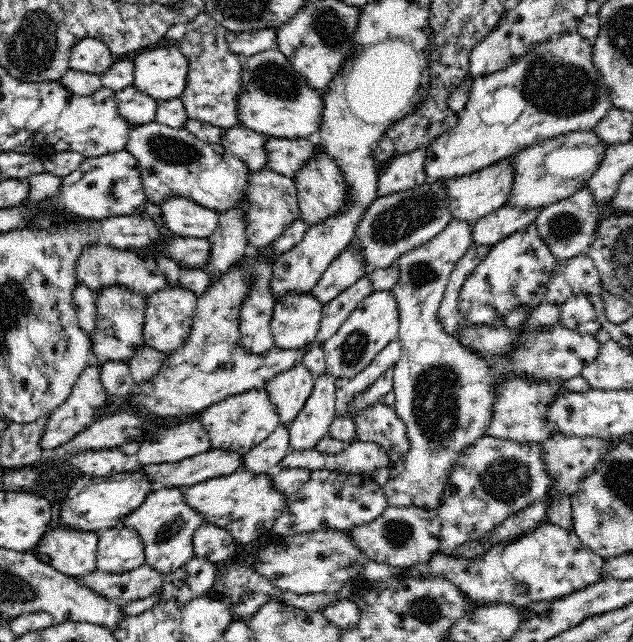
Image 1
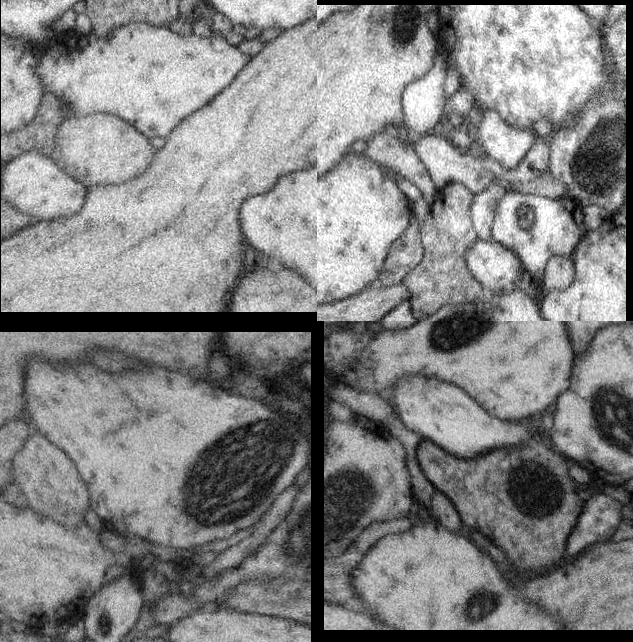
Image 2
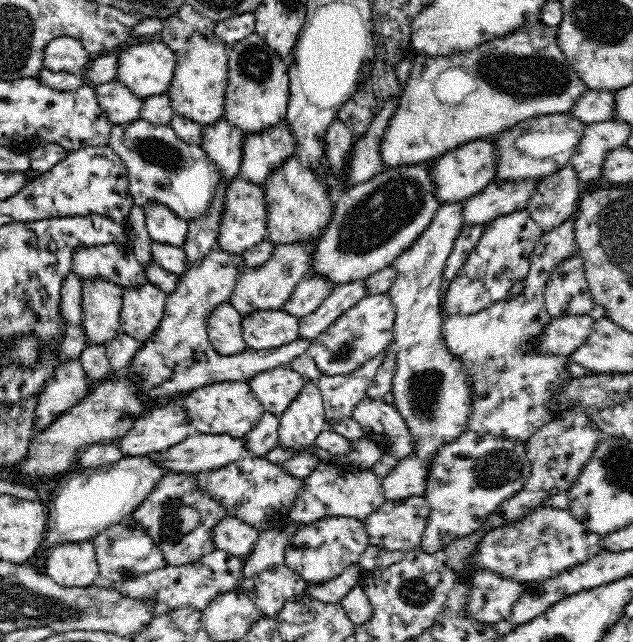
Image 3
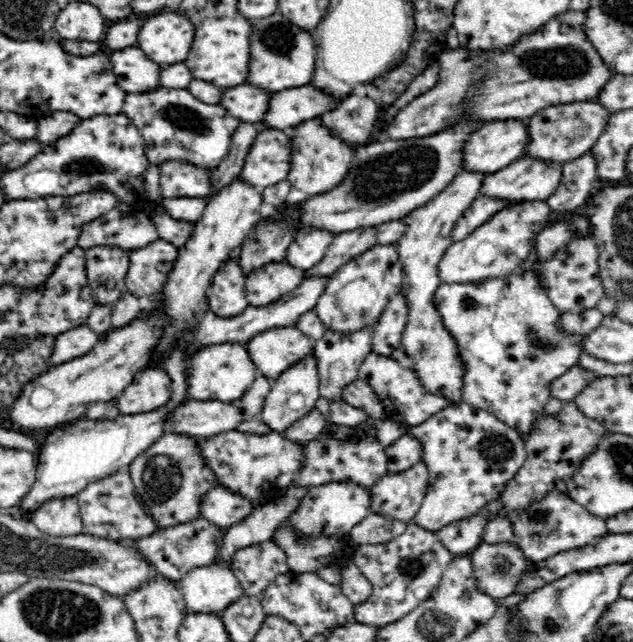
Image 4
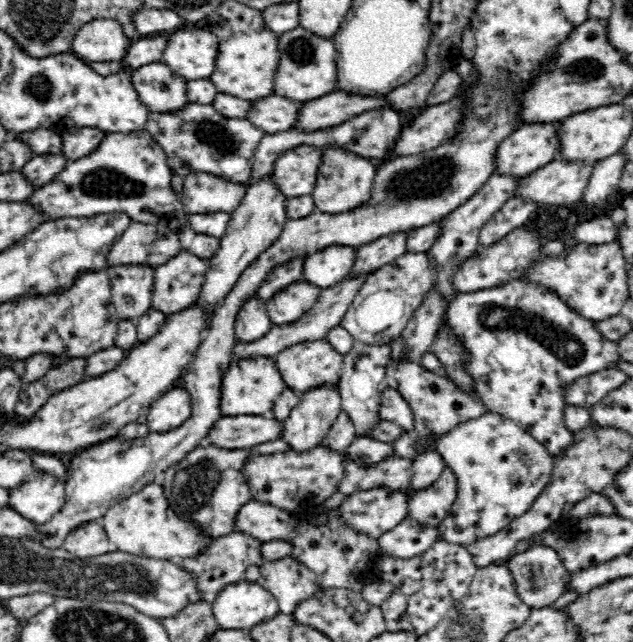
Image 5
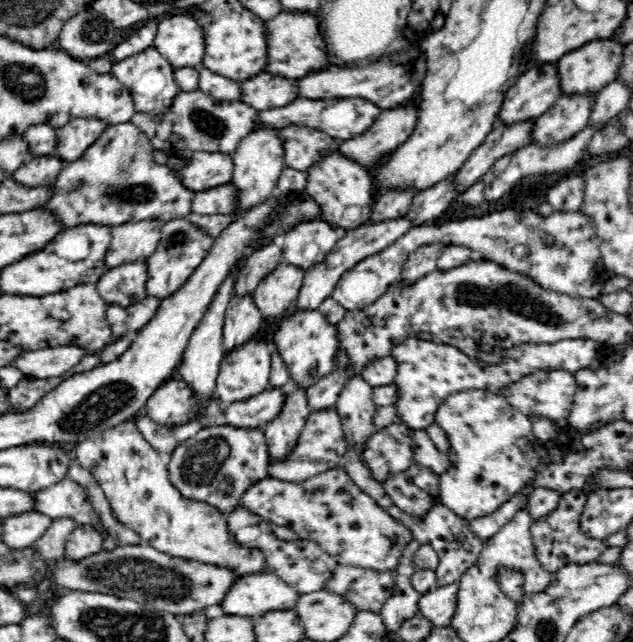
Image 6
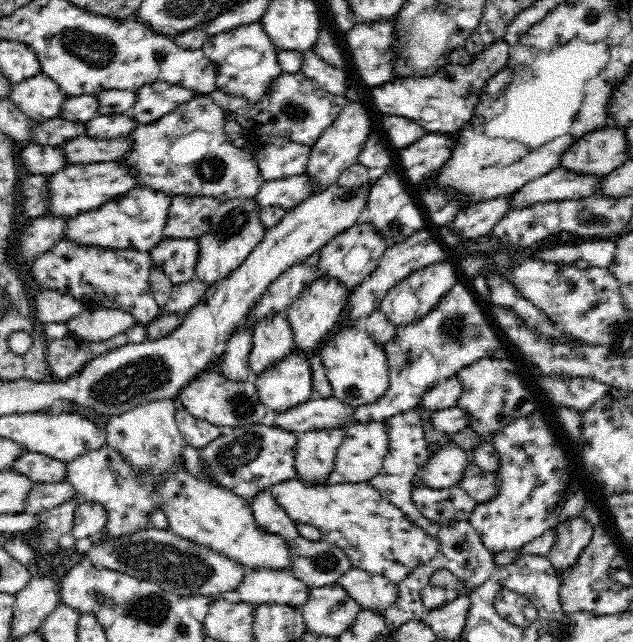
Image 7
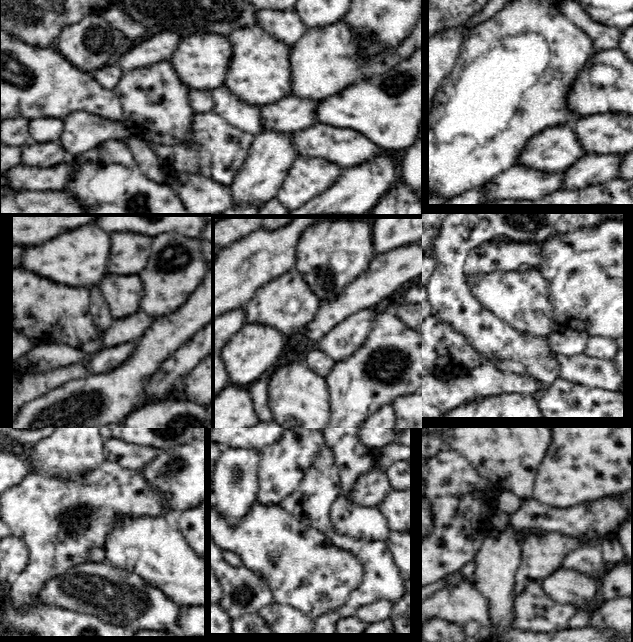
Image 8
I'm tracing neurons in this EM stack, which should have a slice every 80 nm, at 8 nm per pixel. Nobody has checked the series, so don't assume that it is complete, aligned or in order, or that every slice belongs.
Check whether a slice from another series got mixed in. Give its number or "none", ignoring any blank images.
2

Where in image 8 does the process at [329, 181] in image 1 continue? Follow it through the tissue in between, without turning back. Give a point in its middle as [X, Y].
[333, 251]

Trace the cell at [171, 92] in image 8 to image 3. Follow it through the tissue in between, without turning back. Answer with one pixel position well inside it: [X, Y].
[116, 102]

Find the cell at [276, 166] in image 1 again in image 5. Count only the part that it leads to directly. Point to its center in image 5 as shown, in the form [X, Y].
[325, 113]

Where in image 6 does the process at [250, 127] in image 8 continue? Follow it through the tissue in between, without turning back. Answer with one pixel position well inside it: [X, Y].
[216, 86]

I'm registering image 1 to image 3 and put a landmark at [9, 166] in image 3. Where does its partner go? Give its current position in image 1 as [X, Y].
[24, 169]

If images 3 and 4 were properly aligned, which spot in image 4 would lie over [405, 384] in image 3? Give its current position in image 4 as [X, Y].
[410, 347]

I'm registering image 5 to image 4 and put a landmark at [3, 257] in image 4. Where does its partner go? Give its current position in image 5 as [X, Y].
[27, 278]

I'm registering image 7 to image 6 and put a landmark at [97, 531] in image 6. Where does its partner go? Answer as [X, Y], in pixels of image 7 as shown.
[113, 507]

